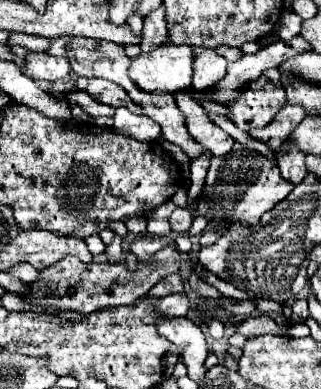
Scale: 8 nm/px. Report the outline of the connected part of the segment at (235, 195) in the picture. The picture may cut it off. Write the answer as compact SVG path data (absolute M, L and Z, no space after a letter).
M247 148L231 150L225 156L211 158L211 168L207 172L203 190L201 190L199 198L195 200L195 212L191 210L191 206L177 208L169 216L169 224L171 224L173 232L187 234L187 230L193 222L193 216L201 214L219 232L225 232L233 222L243 224L243 226L255 226L259 222L259 218L267 210L271 210L275 204L279 204L291 190L293 190L293 184L285 182L285 178L281 178L279 168L265 156L261 156L259 152L247 150Z

